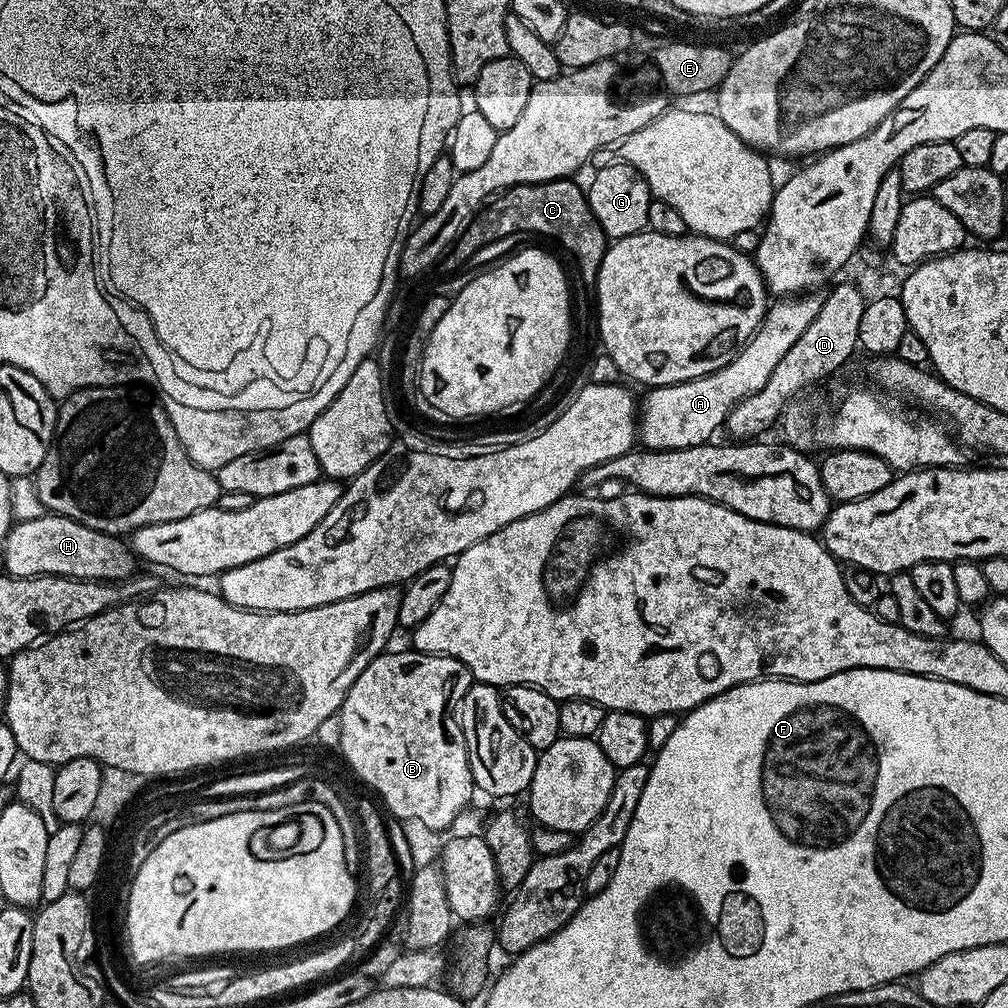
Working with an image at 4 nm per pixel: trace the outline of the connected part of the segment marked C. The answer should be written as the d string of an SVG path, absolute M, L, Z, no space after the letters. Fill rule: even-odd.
M565 178L547 180L541 184L515 184L491 197L468 221L456 241L440 255L439 271L452 272L460 267L463 269L470 257L482 250L482 246L490 246L490 242L498 242L498 238L506 238L519 232L537 232L540 236L557 240L576 259L581 278L588 286L595 285L596 275L600 273L610 241L602 226L598 226L598 218L594 218L590 210L585 189L581 185L579 188L574 181L575 179Z

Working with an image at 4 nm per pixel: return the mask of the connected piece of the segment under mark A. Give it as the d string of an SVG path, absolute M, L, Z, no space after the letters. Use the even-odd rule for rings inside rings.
M797 294L769 303L768 311L758 330L744 343L729 364L714 374L694 378L690 382L667 384L661 388L648 388L638 404L638 440L645 449L682 450L690 446L709 443L716 431L725 427L733 406L758 394L766 386L774 366L782 362L790 346L802 338L806 326L814 322L818 310L822 310L824 296Z

